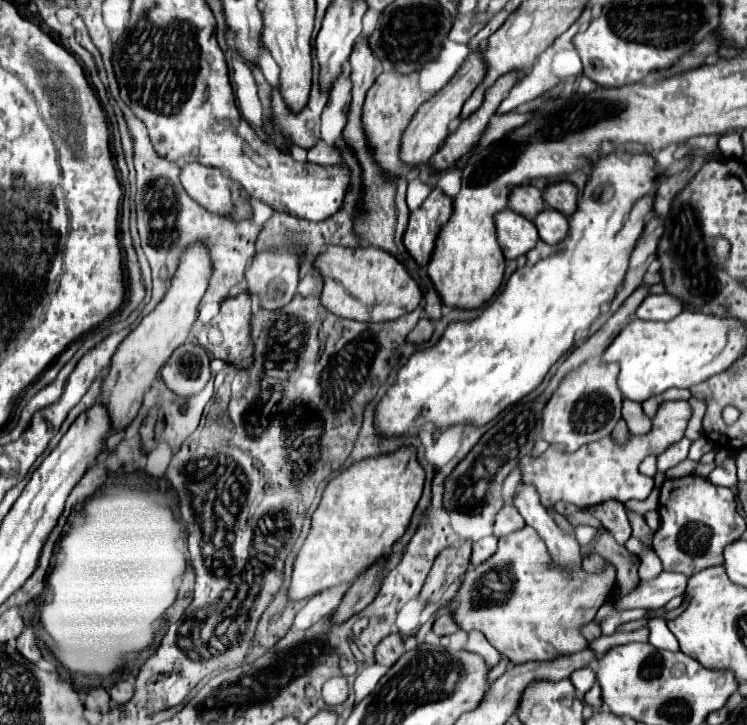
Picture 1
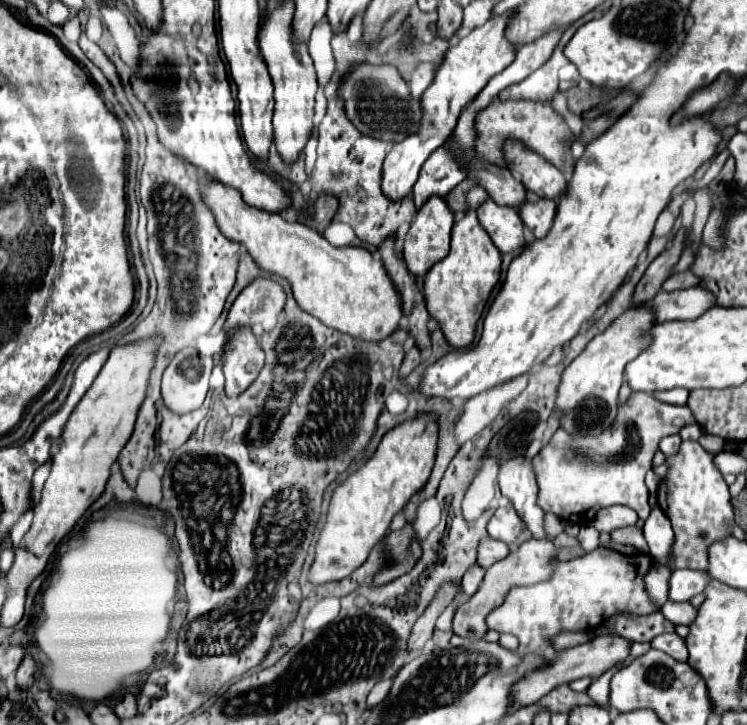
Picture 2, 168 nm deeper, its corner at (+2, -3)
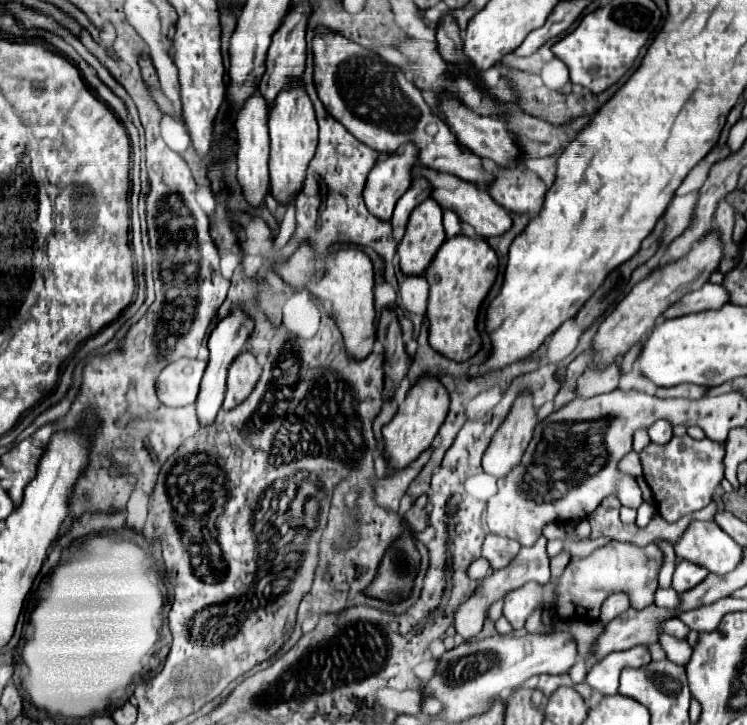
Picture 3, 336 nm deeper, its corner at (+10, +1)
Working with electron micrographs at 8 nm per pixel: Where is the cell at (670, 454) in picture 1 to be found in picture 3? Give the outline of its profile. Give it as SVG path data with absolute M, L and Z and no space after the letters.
M658 420L648 428L648 434L654 444L668 444L672 438L672 426L666 420Z

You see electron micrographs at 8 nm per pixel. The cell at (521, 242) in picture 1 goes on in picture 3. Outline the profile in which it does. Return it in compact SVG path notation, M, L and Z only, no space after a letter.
M424 166L416 168L416 172L422 172L434 184L434 198L438 200L438 204L442 208L448 208L448 210L456 212L462 218L462 222L470 224L480 238L488 240L488 238L494 238L494 236L502 236L510 230L510 226L512 226L510 212L506 212L500 204L496 204L486 190L482 190L474 184L466 184L464 180L458 180L458 176L450 176L450 174L444 174L444 172L434 172L434 170L424 168Z

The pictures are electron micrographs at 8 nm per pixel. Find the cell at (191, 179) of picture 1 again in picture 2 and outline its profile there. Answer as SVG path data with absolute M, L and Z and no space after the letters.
M218 180L208 182L202 194L224 236L244 244L260 270L286 278L292 284L298 306L326 326L366 342L384 340L400 326L400 296L382 262L366 248L336 248L306 224L286 222L280 214L248 206L238 190L228 188Z

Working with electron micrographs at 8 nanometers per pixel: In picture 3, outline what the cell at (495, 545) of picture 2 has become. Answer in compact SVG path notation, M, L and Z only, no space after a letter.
M488 534L482 544L482 556L490 562L492 568L504 568L516 556L518 548L520 544L510 538Z

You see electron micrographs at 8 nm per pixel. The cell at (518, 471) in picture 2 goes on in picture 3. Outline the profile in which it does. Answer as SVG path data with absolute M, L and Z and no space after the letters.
M522 394L514 402L512 414L506 418L506 424L498 428L490 448L484 452L482 468L484 472L506 478L522 460L524 450L532 440L532 432L536 426L536 412L530 404L530 396Z

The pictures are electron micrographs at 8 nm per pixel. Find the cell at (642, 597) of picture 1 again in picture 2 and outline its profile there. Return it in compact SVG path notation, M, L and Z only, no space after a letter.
M690 568L674 570L670 578L670 600L684 602L692 596L704 592L706 584L710 584L708 572L694 572Z

